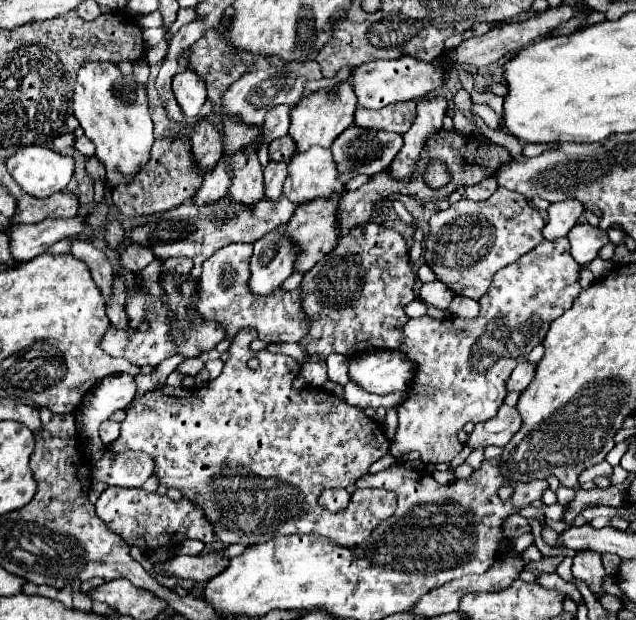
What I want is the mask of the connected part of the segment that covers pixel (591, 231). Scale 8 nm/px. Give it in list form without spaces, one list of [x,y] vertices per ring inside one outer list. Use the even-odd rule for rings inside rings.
[[[590,224],[574,226],[568,232],[568,240],[570,240],[570,254],[582,266],[590,264],[598,256],[600,248],[610,242],[606,230],[600,230],[598,226],[590,226]]]

